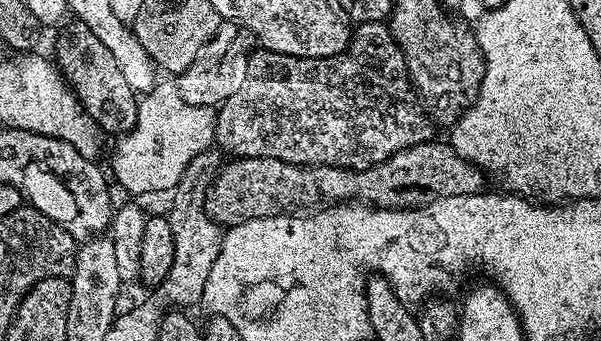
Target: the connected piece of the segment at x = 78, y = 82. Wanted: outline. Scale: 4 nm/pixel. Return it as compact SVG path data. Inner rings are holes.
M79 19L71 23L73 25L69 24L56 41L54 61L59 72L81 107L105 134L123 135L130 132L136 122L136 90L126 83L126 75L122 75L118 59L106 51L105 45L95 38L94 31L90 31L90 27L83 25Z

